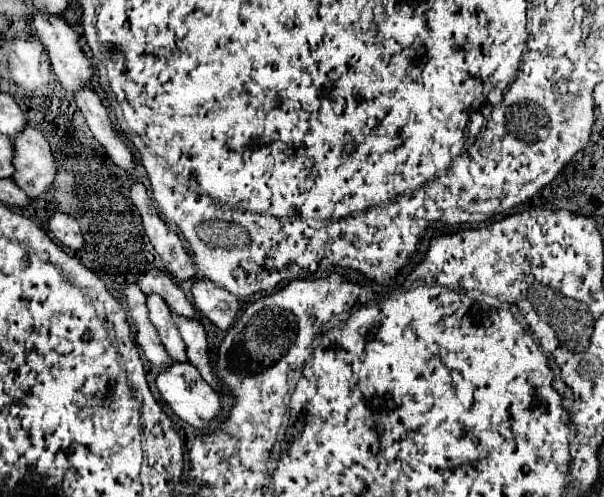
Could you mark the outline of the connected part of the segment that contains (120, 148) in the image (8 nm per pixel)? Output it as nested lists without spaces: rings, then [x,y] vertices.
[[[81,88],[81,92],[73,92],[71,96],[73,96],[77,108],[83,112],[93,136],[105,146],[105,150],[111,154],[113,162],[125,170],[131,170],[135,166],[133,154],[129,152],[125,142],[113,128],[107,108],[99,100],[99,96],[91,88]]]

